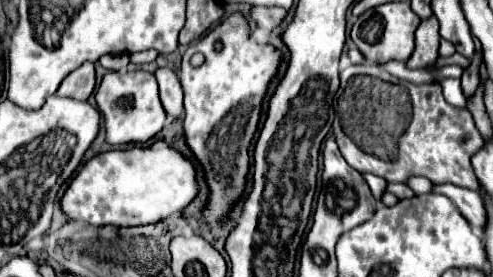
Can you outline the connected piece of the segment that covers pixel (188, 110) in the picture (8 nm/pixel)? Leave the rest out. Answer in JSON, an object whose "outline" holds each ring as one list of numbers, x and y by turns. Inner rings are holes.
{"outline":[[227,16,209,34,189,44,179,72,185,92,185,138,205,168,211,196,203,216,211,224,217,224,243,192,249,170,249,144,257,130,261,102,281,62,281,52,277,48,257,44,249,34,251,30,245,16],[217,42,223,44,221,50,215,48],[197,52,205,56,205,62,199,68,191,66,191,56]]}

